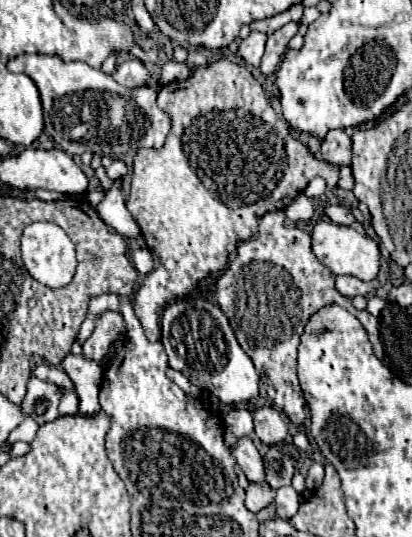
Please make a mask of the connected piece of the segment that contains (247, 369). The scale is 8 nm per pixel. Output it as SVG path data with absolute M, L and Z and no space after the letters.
M181 298L169 304L161 320L161 342L169 356L169 366L213 396L223 404L249 402L259 394L259 374L251 358L239 346L229 320L219 306L203 298Z

